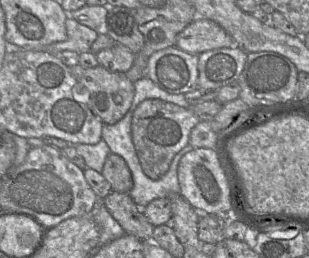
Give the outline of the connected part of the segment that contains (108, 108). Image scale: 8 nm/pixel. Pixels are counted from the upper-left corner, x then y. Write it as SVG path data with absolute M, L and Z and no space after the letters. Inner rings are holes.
M101 65L84 70L80 90L87 95L87 105L105 124L115 124L129 110L134 97L134 84L123 72L110 72Z

